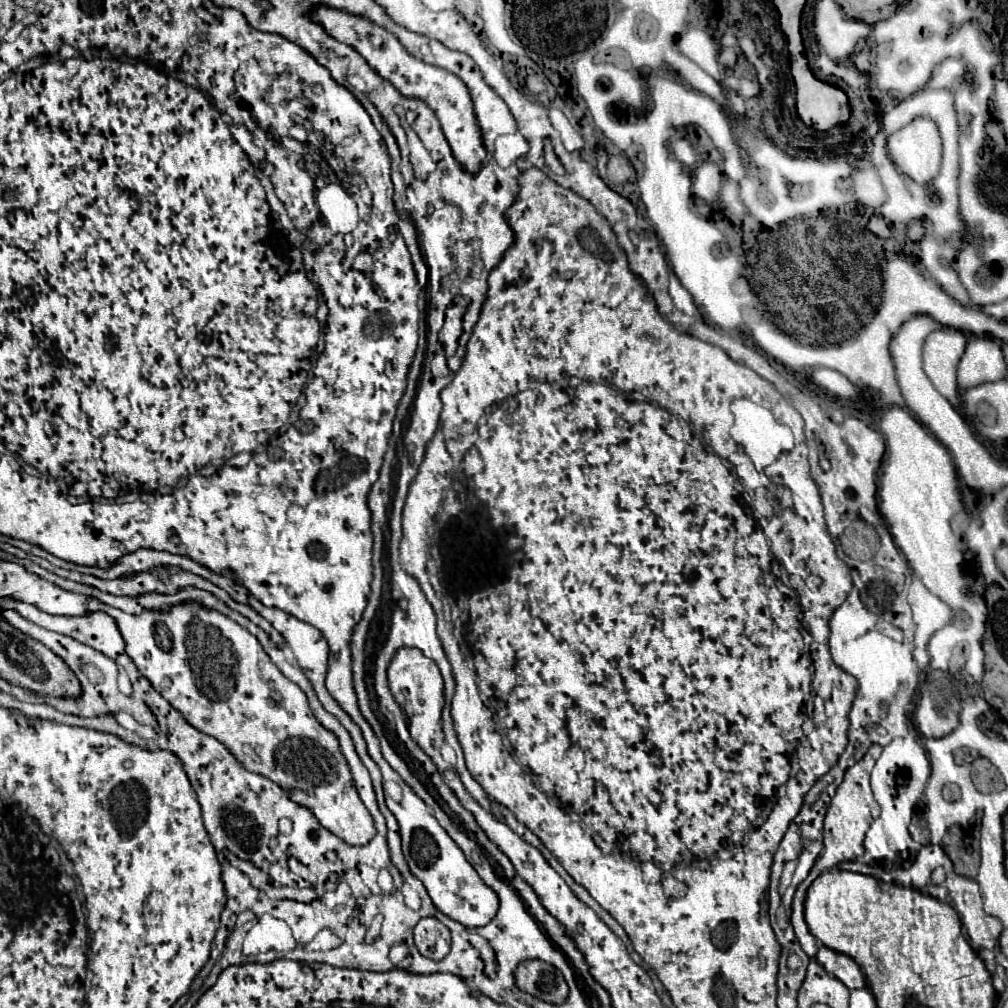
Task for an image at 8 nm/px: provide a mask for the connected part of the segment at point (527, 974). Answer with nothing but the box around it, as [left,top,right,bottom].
[516,961,568,1005]

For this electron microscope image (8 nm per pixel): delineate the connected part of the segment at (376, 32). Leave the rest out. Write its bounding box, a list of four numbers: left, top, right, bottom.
[312,7,486,171]

